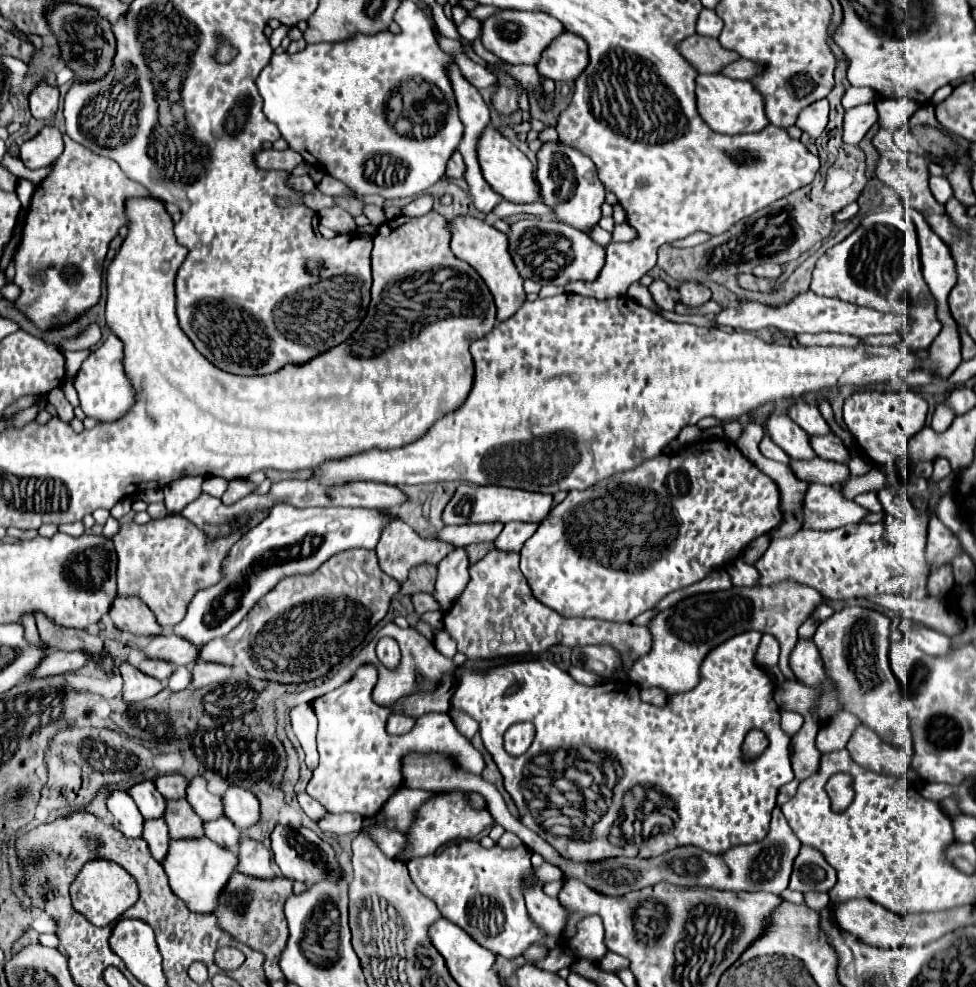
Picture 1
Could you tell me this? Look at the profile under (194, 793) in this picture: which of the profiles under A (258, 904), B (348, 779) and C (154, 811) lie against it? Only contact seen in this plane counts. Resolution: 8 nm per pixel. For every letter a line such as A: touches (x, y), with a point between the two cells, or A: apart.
A: apart
B: apart
C: apart

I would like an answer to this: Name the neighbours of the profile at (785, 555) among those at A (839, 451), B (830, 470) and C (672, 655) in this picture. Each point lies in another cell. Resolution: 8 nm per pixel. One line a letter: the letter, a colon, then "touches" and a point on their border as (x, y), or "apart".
A: apart
B: apart
C: touches (796, 583)

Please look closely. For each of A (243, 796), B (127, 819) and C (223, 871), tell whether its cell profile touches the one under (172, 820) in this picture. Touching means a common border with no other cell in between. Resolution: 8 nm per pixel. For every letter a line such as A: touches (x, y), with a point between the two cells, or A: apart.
A: apart
B: apart
C: touches (186, 837)

